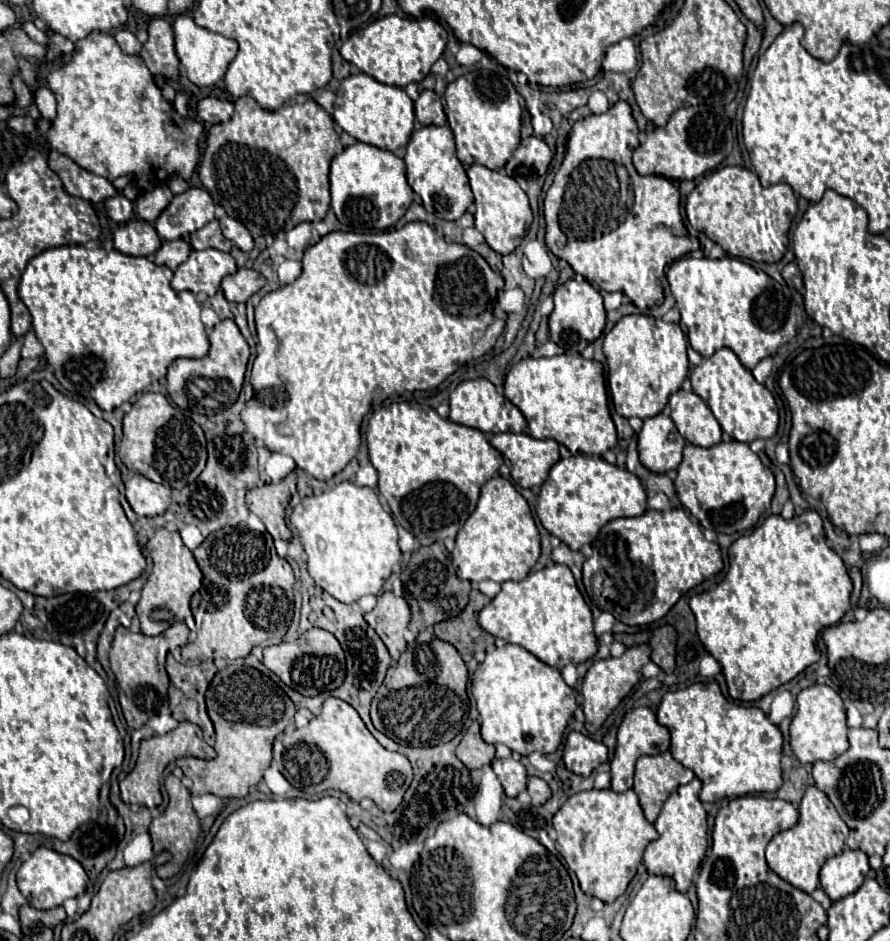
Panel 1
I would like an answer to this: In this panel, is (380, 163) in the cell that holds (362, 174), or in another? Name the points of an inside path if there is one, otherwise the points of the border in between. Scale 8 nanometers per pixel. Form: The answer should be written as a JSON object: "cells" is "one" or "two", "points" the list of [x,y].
{"cells":"one","points":[[371,169]]}

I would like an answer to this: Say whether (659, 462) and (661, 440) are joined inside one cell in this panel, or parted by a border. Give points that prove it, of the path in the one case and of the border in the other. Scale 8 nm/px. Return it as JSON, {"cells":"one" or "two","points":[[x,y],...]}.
{"cells":"one","points":[[657,451]]}

